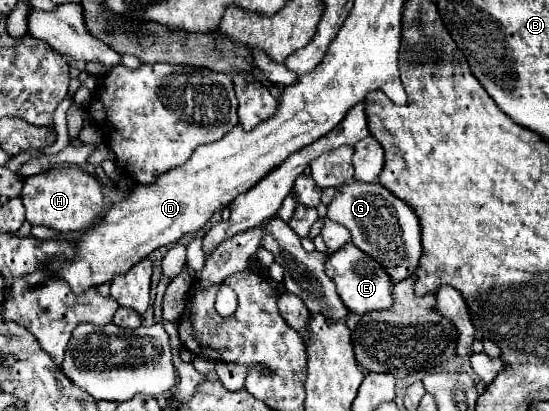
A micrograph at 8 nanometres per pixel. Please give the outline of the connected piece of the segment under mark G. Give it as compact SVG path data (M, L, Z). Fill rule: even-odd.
M347 181L339 185L337 195L327 207L327 217L345 225L351 231L353 245L383 265L393 283L399 283L415 273L423 249L419 219L407 203L397 199L383 185L359 181Z

